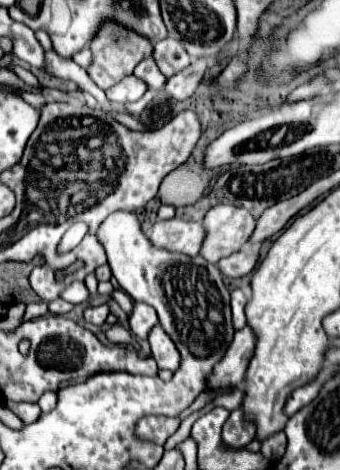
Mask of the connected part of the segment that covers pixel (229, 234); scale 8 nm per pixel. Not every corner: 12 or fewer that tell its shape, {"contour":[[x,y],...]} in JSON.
{"contour":[[229,204],[203,220],[201,256],[215,264],[249,242],[257,218]]}

